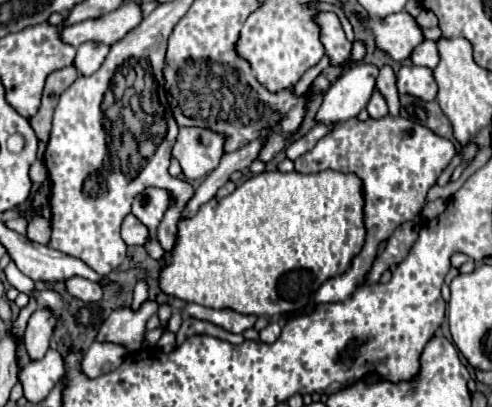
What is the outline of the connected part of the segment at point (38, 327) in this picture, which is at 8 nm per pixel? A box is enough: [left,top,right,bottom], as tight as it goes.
[24,309,56,361]

